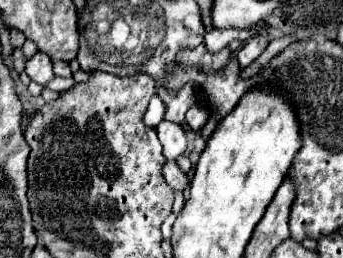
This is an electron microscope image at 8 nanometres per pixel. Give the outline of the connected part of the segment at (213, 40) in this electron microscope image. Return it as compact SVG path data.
M214 28L214 32L210 30L210 32L206 32L206 36L204 36L204 44L206 44L206 50L208 52L212 52L212 54L218 54L218 52L222 52L226 46L228 46L228 42L232 42L232 40L248 40L250 38L250 34L246 34L246 32L236 32L236 30L226 30L226 32L222 32L222 30L216 30Z

